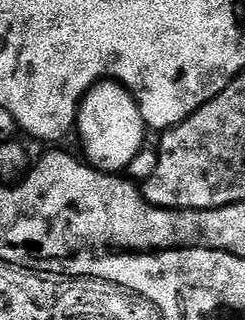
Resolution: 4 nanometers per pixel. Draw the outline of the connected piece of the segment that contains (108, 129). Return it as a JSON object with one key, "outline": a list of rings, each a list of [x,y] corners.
{"outline":[[[103,80],[93,87],[82,99],[78,109],[76,132],[81,145],[96,144],[89,165],[102,173],[123,173],[132,160],[143,150],[148,135],[142,110],[130,91],[121,83]]]}

